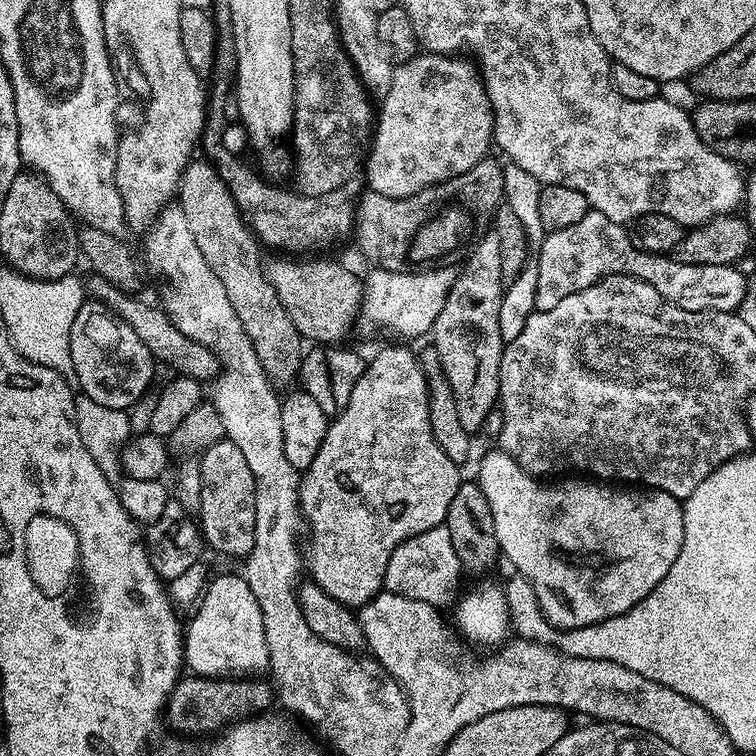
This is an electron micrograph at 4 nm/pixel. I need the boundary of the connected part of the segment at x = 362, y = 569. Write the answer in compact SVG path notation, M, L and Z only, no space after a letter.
M392 344L384 348L373 360L367 361L362 378L350 393L350 402L329 423L326 438L322 438L322 446L318 446L318 454L308 468L303 469L300 477L300 514L306 521L306 572L309 572L311 583L322 586L330 598L342 602L347 608L358 610L366 602L370 602L384 587L386 562L390 562L390 554L402 546L410 538L420 532L434 530L444 524L446 514L450 510L450 498L458 494L458 486L462 483L461 469L446 454L442 454L442 446L434 442L434 434L430 430L430 406L428 405L428 387L426 374L422 374L419 355L415 351L403 348L400 344Z

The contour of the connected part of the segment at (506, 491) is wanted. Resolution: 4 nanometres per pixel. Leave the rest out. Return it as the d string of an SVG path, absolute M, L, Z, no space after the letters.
M499 450L481 458L474 480L486 494L486 502L490 502L494 534L503 559L508 559L517 568L515 571L527 578L542 614L557 630L590 626L626 614L666 578L666 570L674 566L674 558L682 550L684 505L665 492L613 486L595 478L541 482Z

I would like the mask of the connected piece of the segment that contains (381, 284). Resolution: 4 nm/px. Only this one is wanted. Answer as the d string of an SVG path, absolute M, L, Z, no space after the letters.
M428 266L423 270L425 272L408 272L409 270L401 270L398 272L391 272L390 270L386 270L385 268L377 268L373 267L371 269L372 273L369 276L365 275L363 277L364 282L364 303L360 306L360 316L362 320L365 320L368 324L373 324L376 328L385 328L388 332L397 332L400 336L424 336L427 337L429 333L432 331L432 327L434 326L434 322L438 318L438 314L442 314L442 310L446 306L446 298L450 294L450 286L454 286L454 282L456 281L456 277L458 275L457 269L452 268L432 268L436 266Z

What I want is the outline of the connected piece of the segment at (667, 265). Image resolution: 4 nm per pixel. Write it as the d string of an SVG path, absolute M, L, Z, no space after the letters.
M588 211L575 226L566 230L554 230L545 235L538 250L538 294L536 311L554 310L562 298L586 286L594 286L603 276L633 276L658 290L674 306L691 312L736 312L748 292L748 284L739 267L690 266L678 262L671 255L655 256L644 252L628 232L629 229L618 222L610 222L606 214Z

